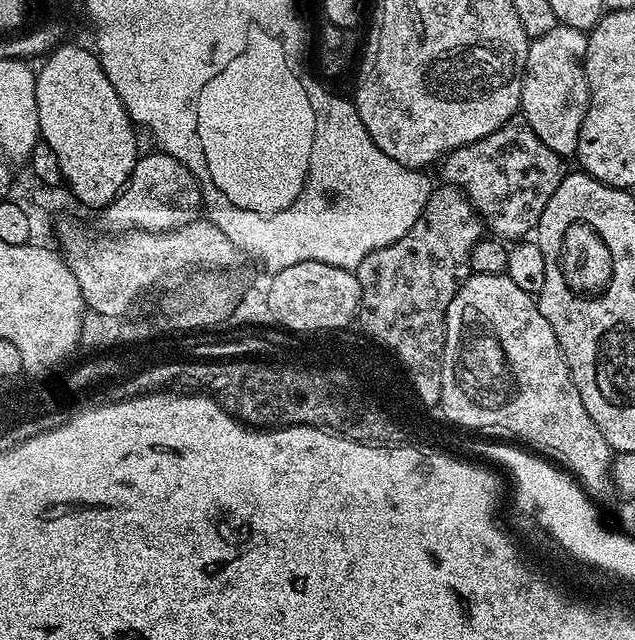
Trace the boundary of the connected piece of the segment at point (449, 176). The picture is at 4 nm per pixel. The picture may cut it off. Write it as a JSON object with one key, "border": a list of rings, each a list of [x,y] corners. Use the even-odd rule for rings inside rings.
{"border":[[[523,117],[509,119],[495,133],[471,145],[456,147],[440,160],[441,175],[446,184],[458,189],[469,198],[473,210],[481,216],[484,226],[502,241],[521,241],[536,228],[539,217],[555,189],[565,178],[564,160],[539,137]]]}

